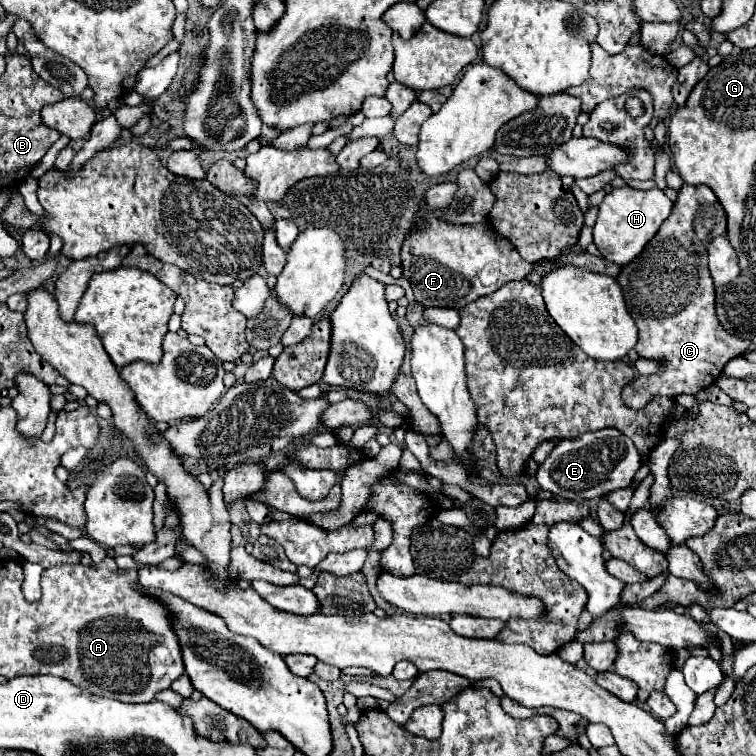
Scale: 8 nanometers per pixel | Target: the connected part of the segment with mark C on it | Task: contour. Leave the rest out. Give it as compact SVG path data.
M683 184L671 216L645 246L645 252L621 268L617 282L639 328L635 352L645 360L663 364L659 374L639 376L629 384L631 394L623 396L629 408L643 408L657 394L675 398L711 386L723 366L751 346L751 340L725 332L715 314L715 286L707 268L707 248L719 234L727 234L727 222L711 188Z

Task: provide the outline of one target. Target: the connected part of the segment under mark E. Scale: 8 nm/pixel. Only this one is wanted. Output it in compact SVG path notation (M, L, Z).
M603 428L579 438L561 440L549 458L537 470L537 482L543 490L563 500L593 500L603 498L613 490L627 488L643 464L643 456L623 432L615 428Z

